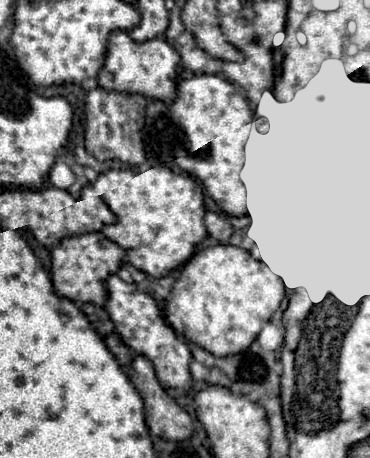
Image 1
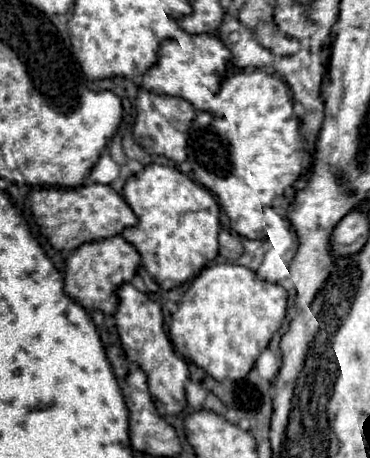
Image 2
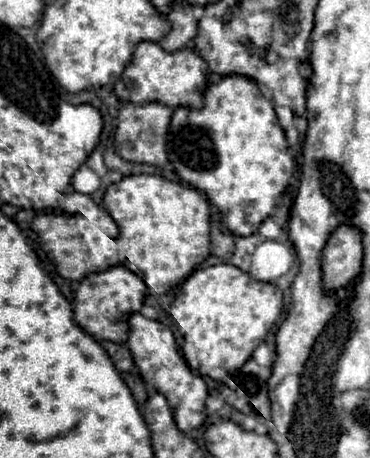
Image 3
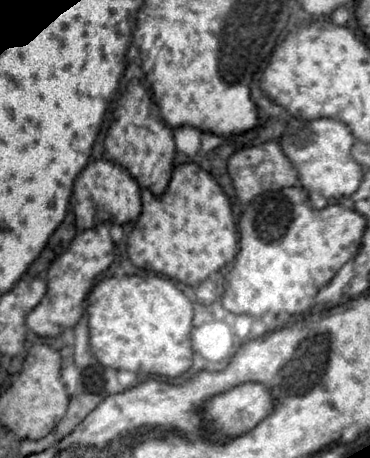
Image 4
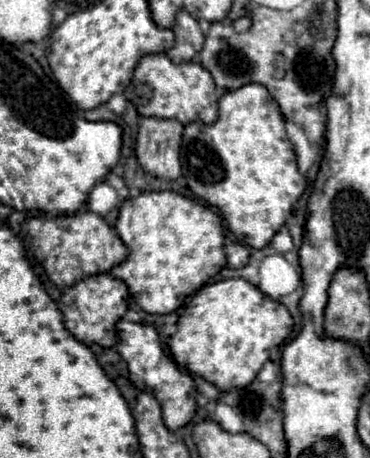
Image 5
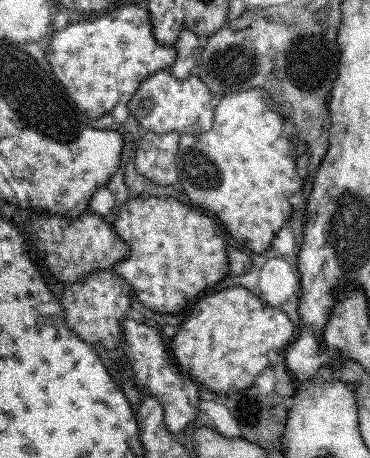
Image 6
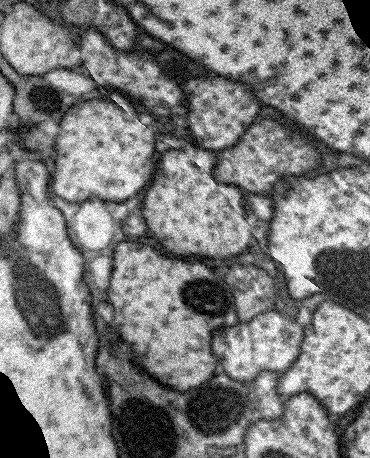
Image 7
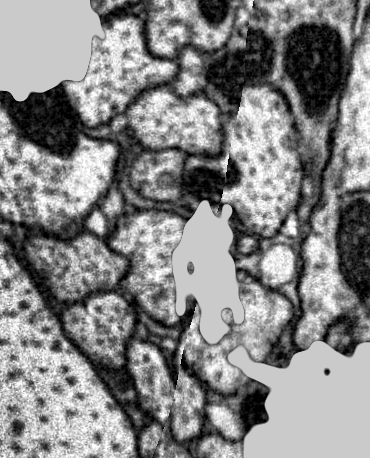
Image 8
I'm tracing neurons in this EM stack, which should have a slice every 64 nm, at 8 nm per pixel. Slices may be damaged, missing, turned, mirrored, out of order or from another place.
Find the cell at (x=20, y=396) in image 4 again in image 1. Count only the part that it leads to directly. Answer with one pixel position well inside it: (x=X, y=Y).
(x=238, y=431)

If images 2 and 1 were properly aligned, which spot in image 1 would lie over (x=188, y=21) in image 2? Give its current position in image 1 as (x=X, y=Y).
(x=139, y=33)

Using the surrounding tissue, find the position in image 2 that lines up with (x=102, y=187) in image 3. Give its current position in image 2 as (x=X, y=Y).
(x=124, y=180)

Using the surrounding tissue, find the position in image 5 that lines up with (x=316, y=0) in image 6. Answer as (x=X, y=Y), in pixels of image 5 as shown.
(x=317, y=10)

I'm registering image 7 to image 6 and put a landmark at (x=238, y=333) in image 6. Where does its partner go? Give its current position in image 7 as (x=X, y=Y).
(x=103, y=162)

